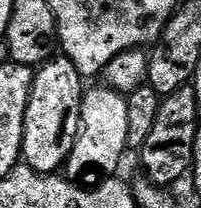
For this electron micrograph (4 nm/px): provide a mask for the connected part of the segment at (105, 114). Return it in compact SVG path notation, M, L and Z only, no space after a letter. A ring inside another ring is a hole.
M98 87L84 90L81 98L81 126L75 139L75 147L65 160L63 173L74 183L89 183L92 177L113 175L121 165L121 156L127 153L127 103L125 97L113 89Z

